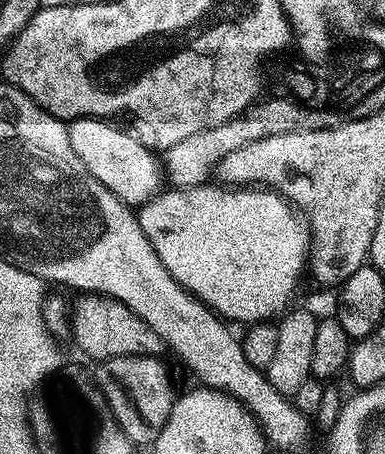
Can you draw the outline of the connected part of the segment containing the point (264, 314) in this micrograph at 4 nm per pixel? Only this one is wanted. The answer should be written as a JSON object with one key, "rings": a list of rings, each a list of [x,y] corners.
{"rings":[[[202,184],[188,188],[165,188],[153,195],[144,206],[136,211],[139,224],[151,244],[155,248],[155,256],[167,268],[167,272],[181,285],[188,294],[192,294],[202,305],[209,307],[218,318],[226,323],[245,322],[254,324],[257,322],[268,322],[282,317],[294,305],[293,297],[297,294],[297,285],[301,282],[305,270],[307,274],[307,263],[309,262],[309,248],[311,235],[306,219],[291,205],[288,198],[282,196],[272,188],[258,188],[253,184]]]}

